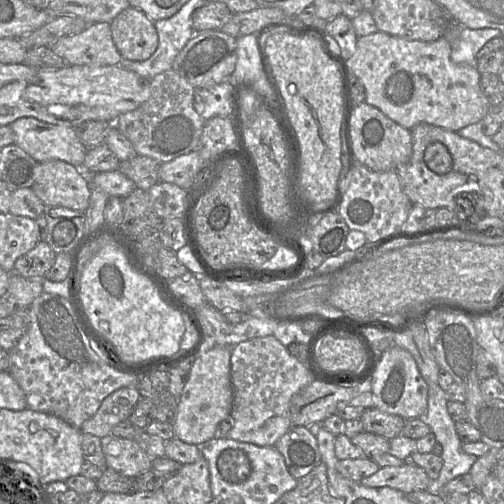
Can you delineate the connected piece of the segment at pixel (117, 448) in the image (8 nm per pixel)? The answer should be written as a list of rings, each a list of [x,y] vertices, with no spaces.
[[[112,435],[101,438],[106,467],[135,478],[151,469],[152,458],[133,439]]]

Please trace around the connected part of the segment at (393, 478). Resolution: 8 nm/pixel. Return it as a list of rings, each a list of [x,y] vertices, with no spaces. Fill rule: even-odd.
[[[405,461],[401,466],[379,468],[376,473],[360,481],[366,487],[389,487],[403,494],[427,490],[430,482],[425,471],[410,461]]]

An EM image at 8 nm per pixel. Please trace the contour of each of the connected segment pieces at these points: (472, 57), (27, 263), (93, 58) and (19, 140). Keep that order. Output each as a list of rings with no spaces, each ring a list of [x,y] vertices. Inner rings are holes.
[[[461,27],[457,41],[452,44],[451,60],[458,65],[477,66],[477,53],[493,38],[503,38],[500,30]]]
[[[40,241],[32,250],[20,256],[14,264],[14,273],[25,278],[45,278],[57,254],[46,241]]]
[[[107,22],[90,24],[80,33],[64,36],[56,41],[51,50],[65,59],[68,65],[118,65],[122,59],[113,42],[110,23]]]
[[[33,117],[10,124],[18,147],[39,163],[62,160],[82,169],[88,149],[76,134],[75,126],[55,125]]]

